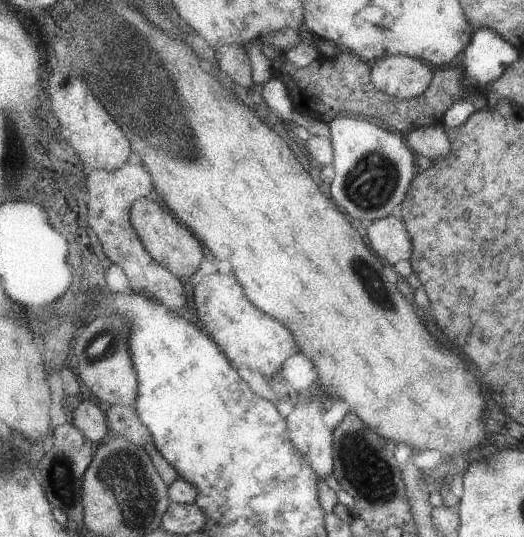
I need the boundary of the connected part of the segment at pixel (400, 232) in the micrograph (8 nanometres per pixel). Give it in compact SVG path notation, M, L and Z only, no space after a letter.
M387 216L385 220L374 220L366 229L372 249L394 266L401 260L411 261L413 238L403 222L403 217Z

